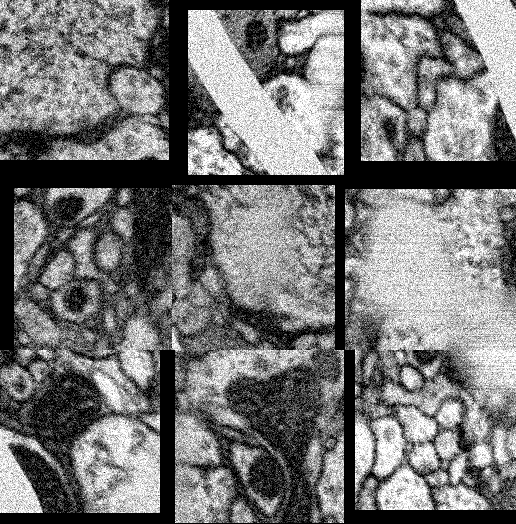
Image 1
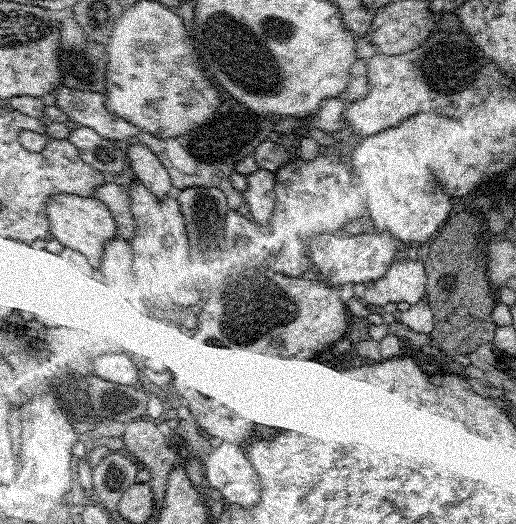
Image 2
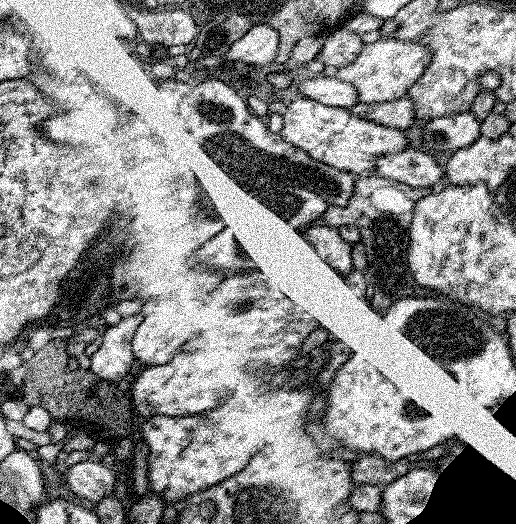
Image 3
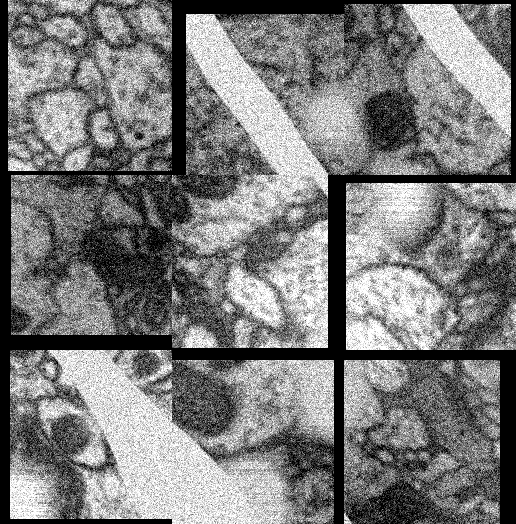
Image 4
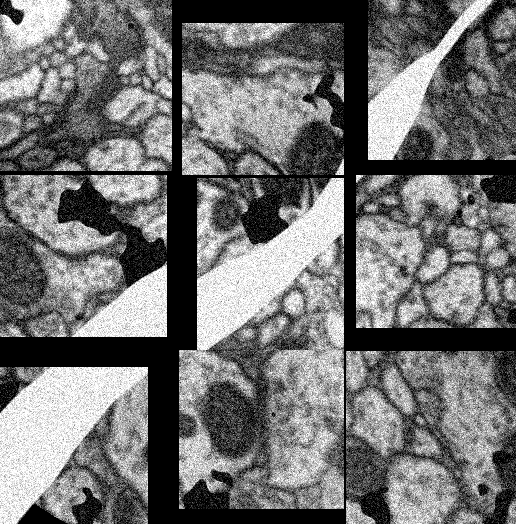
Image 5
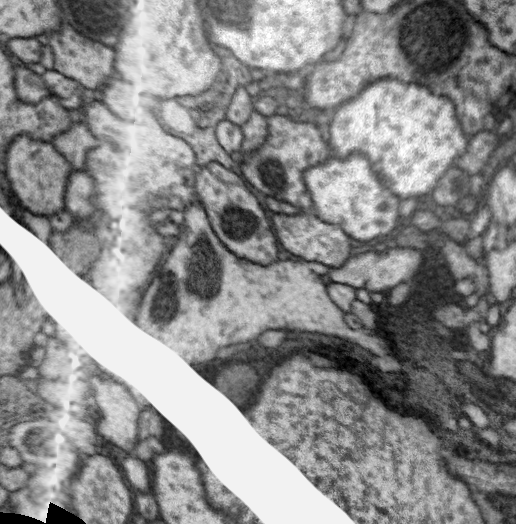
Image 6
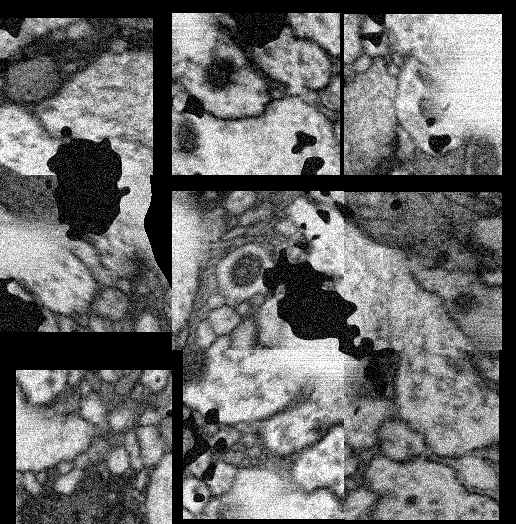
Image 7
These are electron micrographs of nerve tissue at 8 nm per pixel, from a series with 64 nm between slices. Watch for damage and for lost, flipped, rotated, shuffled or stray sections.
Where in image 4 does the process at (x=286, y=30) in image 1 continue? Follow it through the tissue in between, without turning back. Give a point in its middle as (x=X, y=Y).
(x=409, y=429)

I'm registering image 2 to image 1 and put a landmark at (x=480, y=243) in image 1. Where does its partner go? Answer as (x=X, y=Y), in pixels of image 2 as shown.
(x=0, y=168)

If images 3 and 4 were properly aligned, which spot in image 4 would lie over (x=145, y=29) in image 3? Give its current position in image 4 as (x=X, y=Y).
(x=179, y=305)

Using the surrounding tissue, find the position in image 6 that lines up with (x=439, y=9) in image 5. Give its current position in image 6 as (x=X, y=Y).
(x=118, y=460)

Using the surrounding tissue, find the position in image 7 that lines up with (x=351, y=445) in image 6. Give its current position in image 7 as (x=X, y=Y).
(x=148, y=126)

